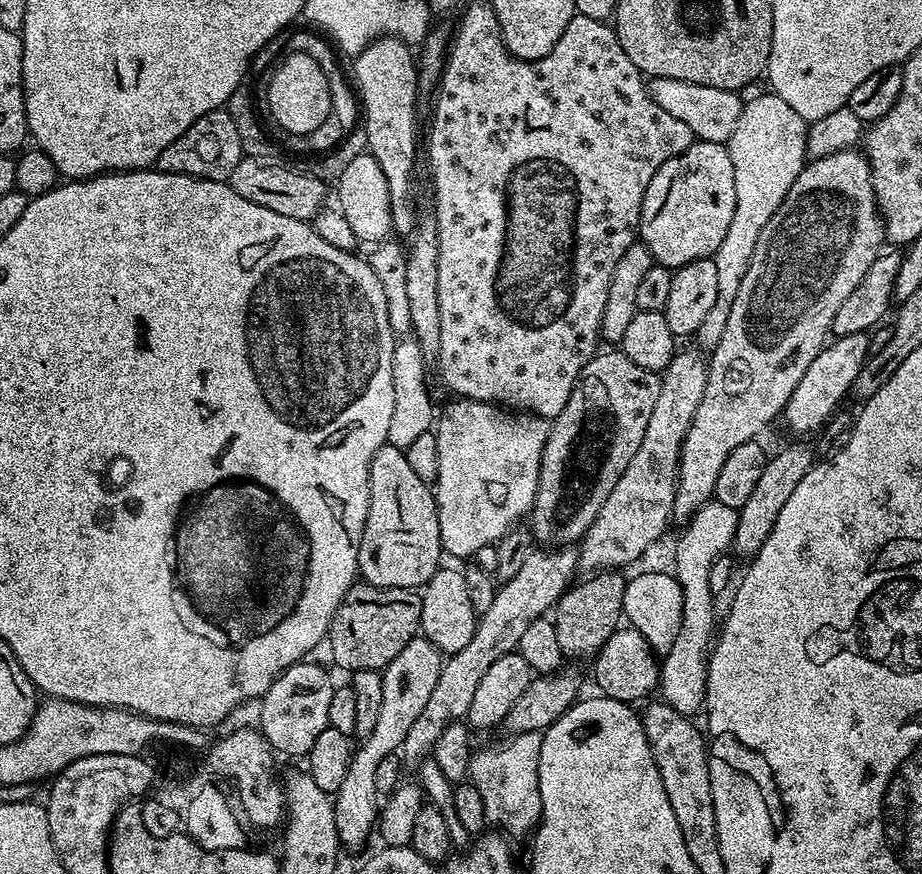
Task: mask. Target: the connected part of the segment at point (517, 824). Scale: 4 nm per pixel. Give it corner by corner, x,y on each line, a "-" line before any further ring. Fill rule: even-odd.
523,732
517,736
508,736
501,744
492,744
481,752
479,749
473,755
472,768
476,789
482,794
486,810
504,823
503,831
509,837
527,837
540,822
542,794
538,786
538,758
541,746
541,733

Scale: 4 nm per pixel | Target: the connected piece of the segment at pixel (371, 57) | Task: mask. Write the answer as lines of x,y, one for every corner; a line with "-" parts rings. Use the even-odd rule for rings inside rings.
384,35
354,57
356,88
364,107
362,127
366,130
366,152
382,166
386,187
390,189
392,231
398,237
411,237
416,231
416,200
412,197
412,171
416,168
416,96
418,64
414,52
395,35

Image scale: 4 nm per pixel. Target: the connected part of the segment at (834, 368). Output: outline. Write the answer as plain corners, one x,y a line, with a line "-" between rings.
859,332
858,334
846,334
845,336
835,337
831,342
825,343
824,349
810,362
810,367
806,369
806,374
798,381
798,386
794,386
794,394
790,394
790,402
786,402
782,413
782,420
788,423
788,428
794,434
819,433
832,420
835,413
845,402
844,395
847,397
852,391
854,378
858,378
858,370
868,361
870,347
868,348
869,333

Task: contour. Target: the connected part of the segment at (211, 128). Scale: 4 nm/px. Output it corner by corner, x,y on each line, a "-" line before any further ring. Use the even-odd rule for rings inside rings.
217,110
202,114
186,134
174,138
166,150
156,160
157,172
170,174
186,174
203,180
223,180
225,182
234,174
234,166
245,157
242,150
242,138
238,138
238,129
234,126
234,118
226,110

